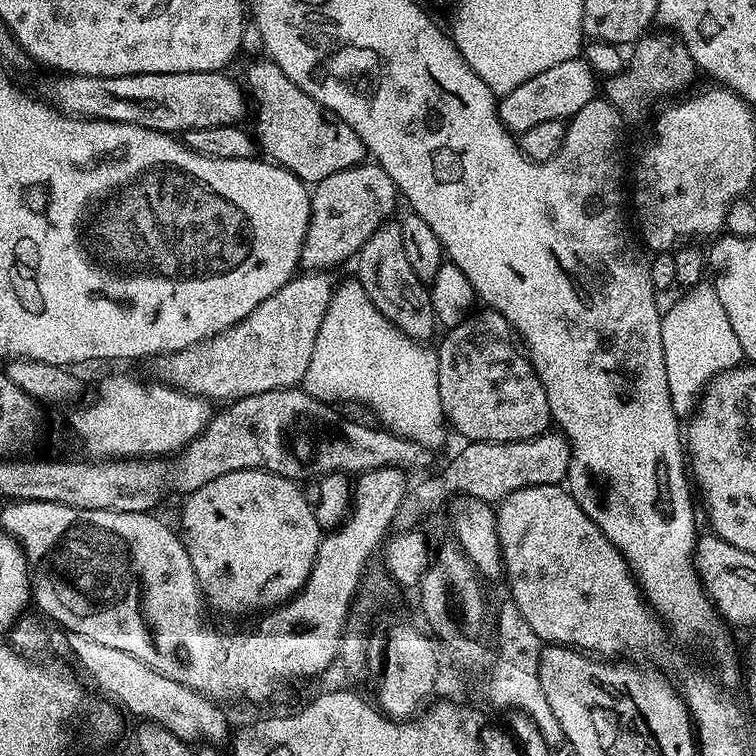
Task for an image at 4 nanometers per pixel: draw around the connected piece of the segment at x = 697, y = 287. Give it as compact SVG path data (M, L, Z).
M706 283L691 285L688 293L669 312L663 313L660 321L670 398L680 418L695 409L713 376L737 367L745 359L744 348L738 342L738 334L734 334L734 326L718 298L715 283Z

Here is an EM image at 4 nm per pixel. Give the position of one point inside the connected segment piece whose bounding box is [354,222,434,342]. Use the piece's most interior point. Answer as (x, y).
(382, 268)

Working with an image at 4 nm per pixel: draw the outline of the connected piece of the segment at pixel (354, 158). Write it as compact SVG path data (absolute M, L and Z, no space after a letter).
M261 58L260 61L257 62L256 65L253 66L252 69L248 72L248 88L247 91L250 93L252 91L252 96L256 100L261 100L260 108L260 129L257 130L255 139L258 141L260 139L260 144L265 148L266 151L269 152L270 155L273 156L274 159L277 160L277 165L283 166L291 175L295 176L297 180L301 182L307 182L307 180L312 180L311 182L319 182L325 180L326 178L330 178L334 174L338 174L339 172L346 171L348 168L354 168L360 165L363 165L366 160L366 149L364 147L364 143L358 138L358 134L354 134L354 130L350 130L350 126L346 126L341 122L341 120L337 120L335 118L329 118L322 111L320 105L315 104L307 94L303 92L301 88L298 87L294 82L290 82L290 78L286 78L286 74L283 70L279 68L278 65L273 64L271 60L267 58Z

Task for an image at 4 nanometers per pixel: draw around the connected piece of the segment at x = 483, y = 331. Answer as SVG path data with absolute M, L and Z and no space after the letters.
M491 310L473 311L466 323L454 325L444 332L438 351L438 394L445 421L465 441L478 443L520 444L542 437L553 423L552 411L542 382L536 376L527 355L515 343L508 341L510 329L502 316Z

